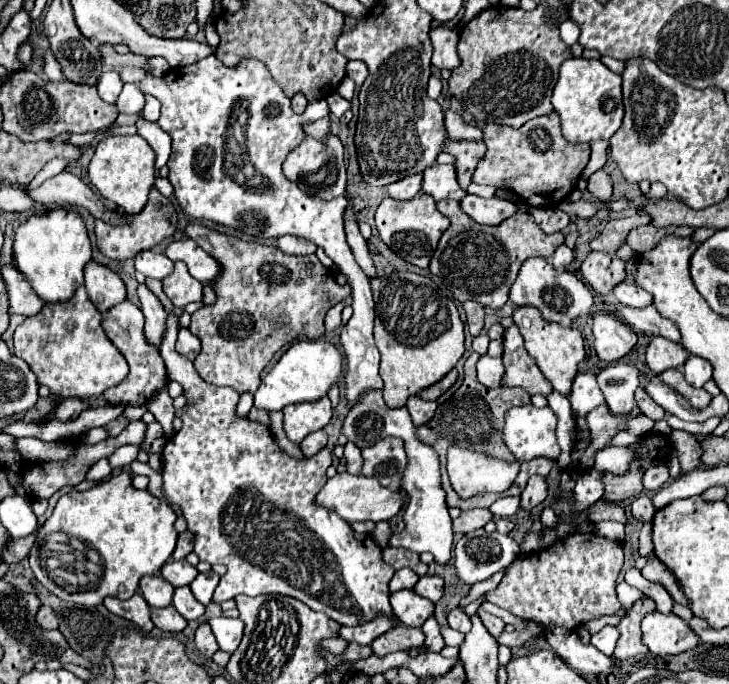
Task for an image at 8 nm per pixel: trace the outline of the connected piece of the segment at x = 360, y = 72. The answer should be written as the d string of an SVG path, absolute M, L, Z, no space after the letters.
M349 61L347 63L347 77L351 77L357 87L361 87L361 83L367 79L367 75L369 75L369 71L363 61Z

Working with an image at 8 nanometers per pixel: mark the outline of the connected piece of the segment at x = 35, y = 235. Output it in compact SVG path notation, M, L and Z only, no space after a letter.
M65 209L29 217L29 221L15 233L13 257L17 261L17 269L45 303L67 301L73 297L75 289L83 285L83 267L91 261L91 243L83 219L75 211Z

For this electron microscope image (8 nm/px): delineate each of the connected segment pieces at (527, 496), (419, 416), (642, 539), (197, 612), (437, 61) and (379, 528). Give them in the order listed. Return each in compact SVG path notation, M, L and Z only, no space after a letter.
M533 475L521 493L521 509L533 509L547 497L547 481L543 475Z
M413 395L413 397L409 397L405 407L407 407L413 423L419 427L421 423L427 423L433 417L433 411L437 409L437 403L435 401L423 401L421 397Z
M651 523L643 525L641 529L641 535L639 535L639 555L649 555L653 551L653 541L651 541L651 533L653 533L653 527Z
M177 587L177 589L175 589L173 605L175 605L175 609L177 609L187 621L199 619L199 617L205 613L205 607L193 597L193 593L191 593L189 587Z
M435 27L429 33L431 43L433 43L433 59L431 63L439 69L453 69L459 65L457 57L457 41L459 41L459 31L457 29L447 29L447 27Z
M381 521L376 524L375 529L370 534L381 549L384 549L388 545L388 540L392 535L390 525L387 521Z

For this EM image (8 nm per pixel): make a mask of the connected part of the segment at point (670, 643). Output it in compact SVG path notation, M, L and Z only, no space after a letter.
M659 611L649 613L643 623L643 643L655 655L679 655L683 651L691 651L699 645L697 633L675 613L663 615Z

